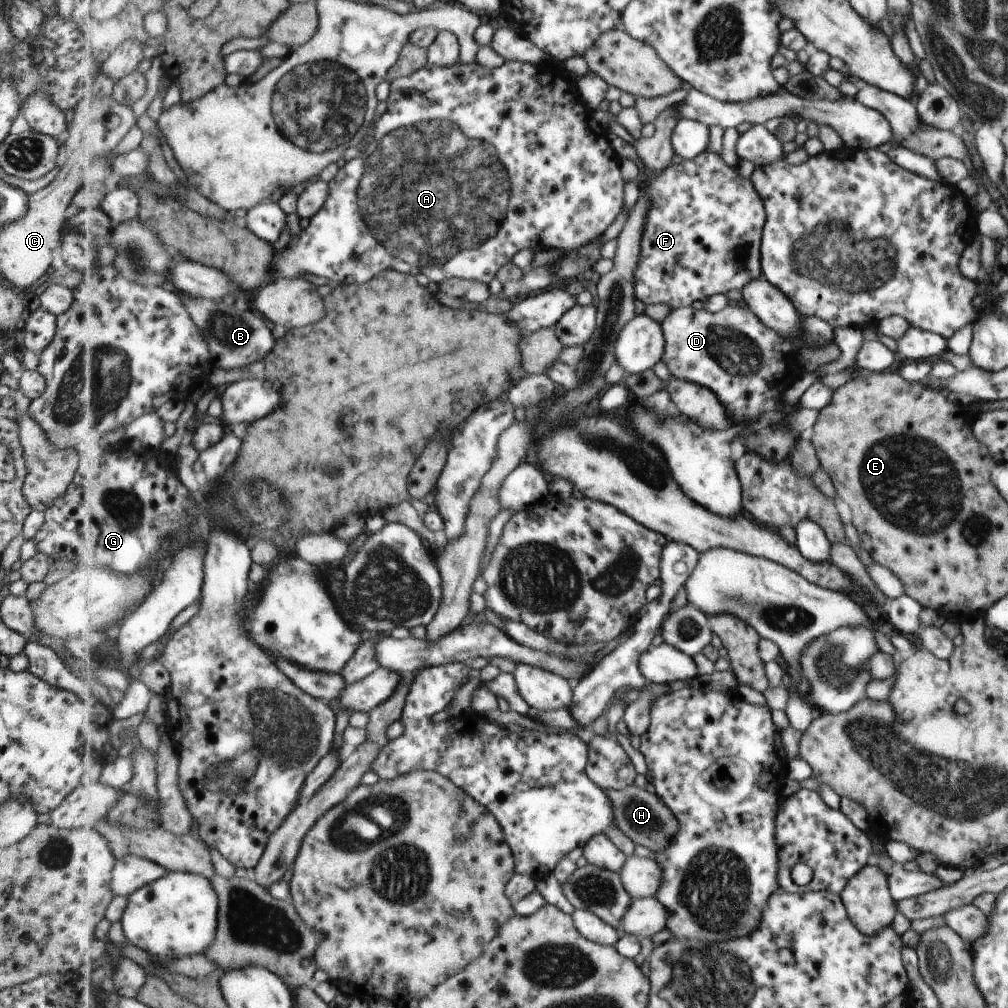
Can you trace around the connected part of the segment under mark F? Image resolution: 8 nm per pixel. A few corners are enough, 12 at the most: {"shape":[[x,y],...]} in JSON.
{"shape":[[707,150],[648,178],[636,272],[672,310],[762,276],[765,214]]}

